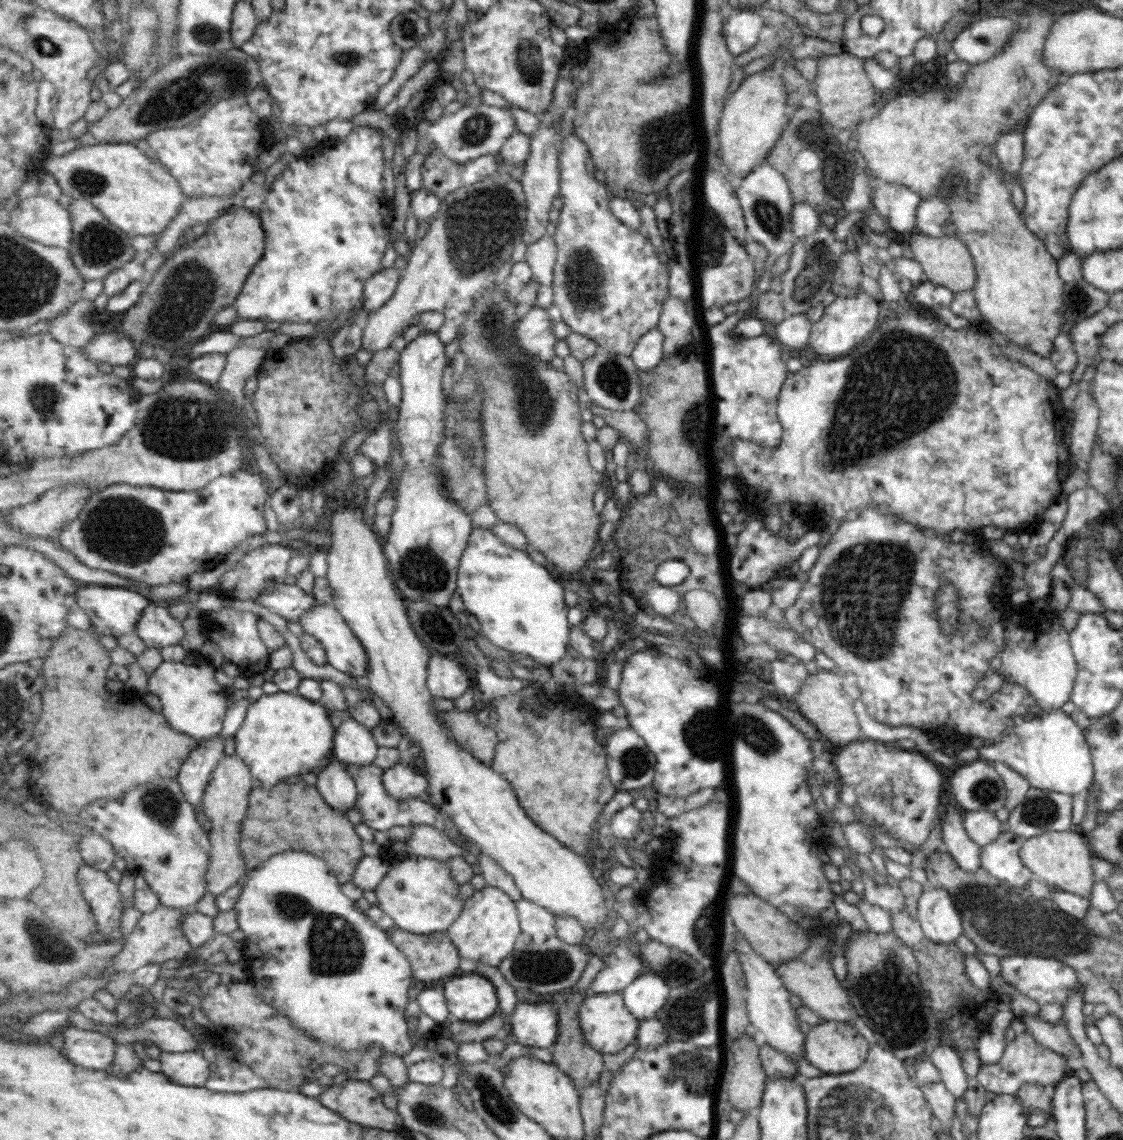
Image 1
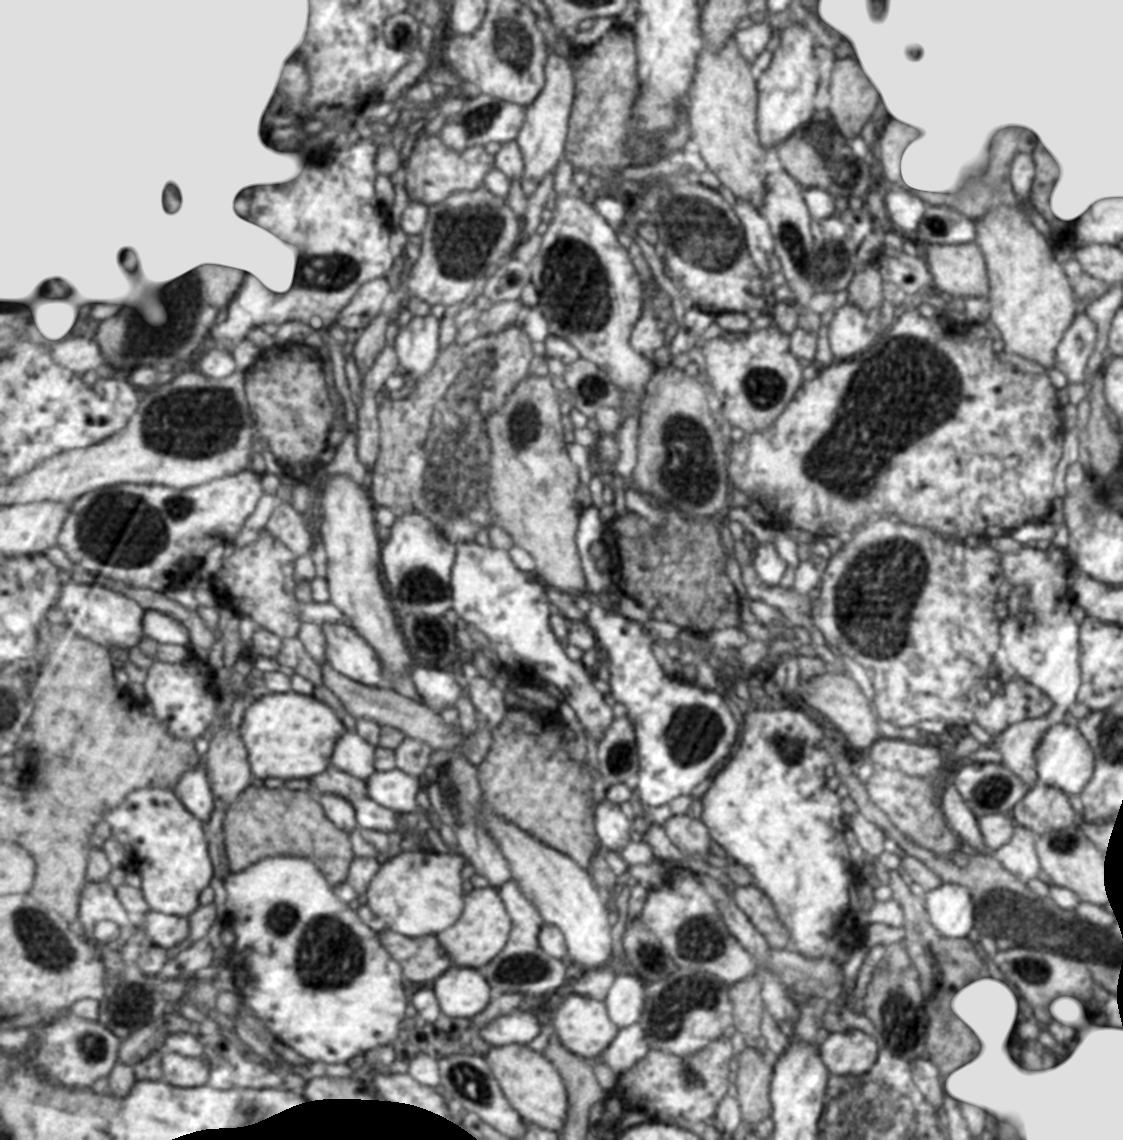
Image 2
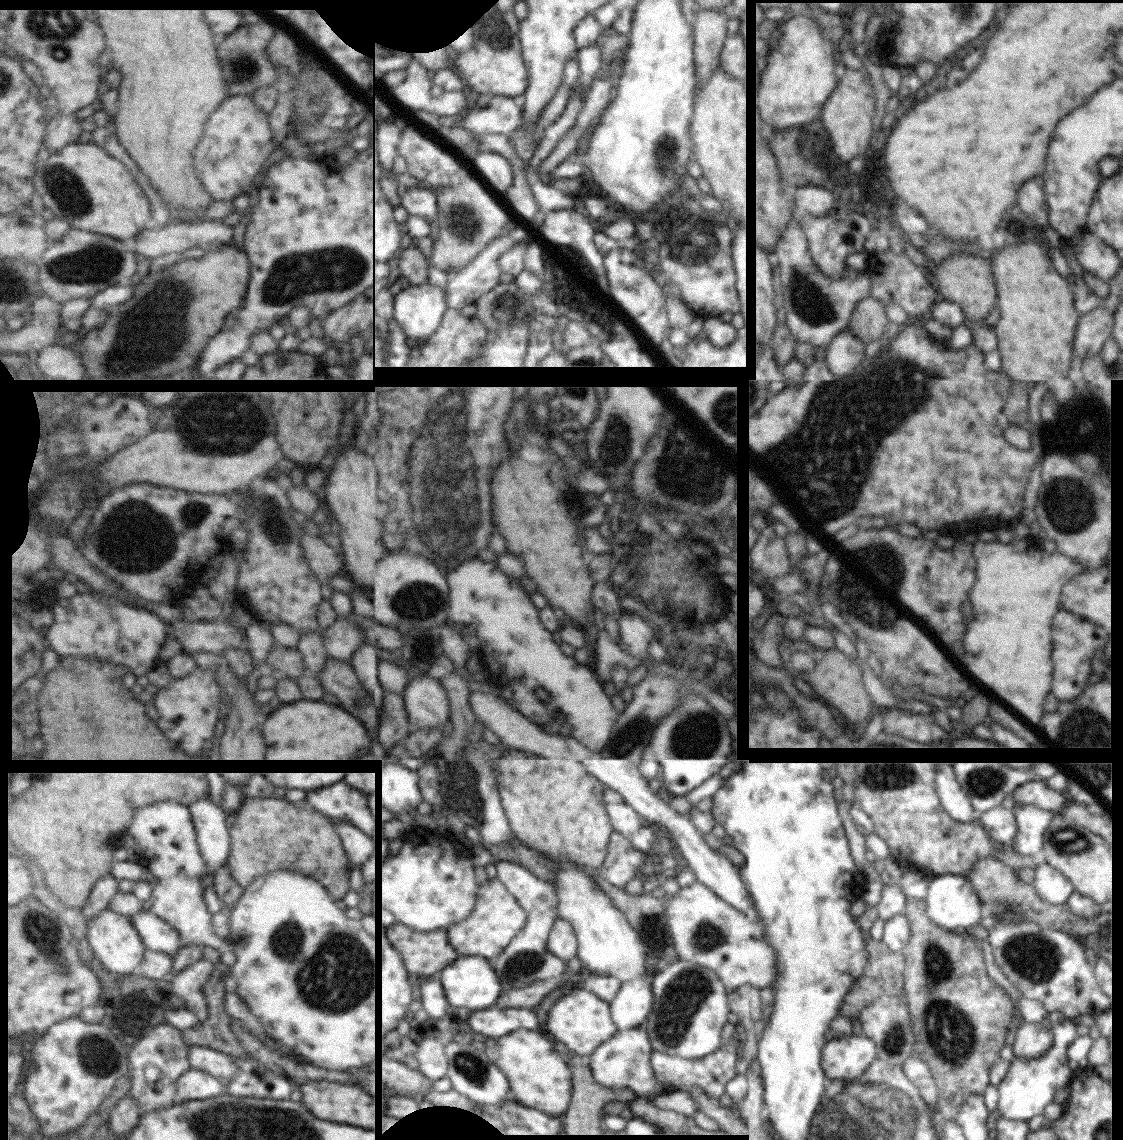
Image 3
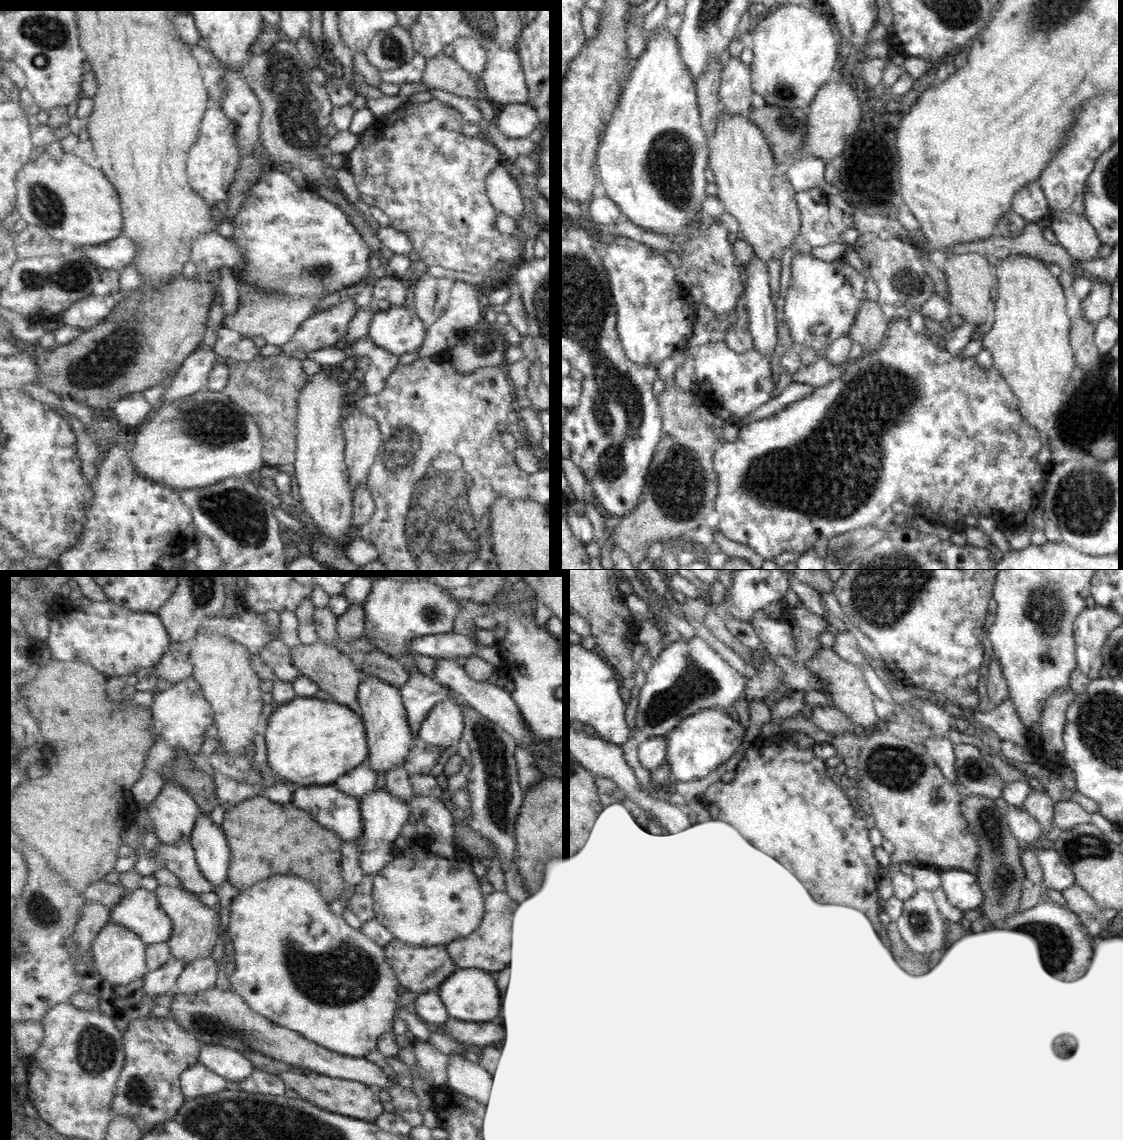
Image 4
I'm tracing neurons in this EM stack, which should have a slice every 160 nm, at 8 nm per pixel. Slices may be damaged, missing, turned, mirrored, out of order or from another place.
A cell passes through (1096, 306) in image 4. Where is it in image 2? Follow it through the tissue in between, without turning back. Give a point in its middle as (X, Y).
(1072, 355)

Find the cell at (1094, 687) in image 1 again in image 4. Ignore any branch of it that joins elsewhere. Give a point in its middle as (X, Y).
(1093, 626)

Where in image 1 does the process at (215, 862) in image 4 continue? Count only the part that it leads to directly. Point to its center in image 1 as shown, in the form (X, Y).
(195, 776)

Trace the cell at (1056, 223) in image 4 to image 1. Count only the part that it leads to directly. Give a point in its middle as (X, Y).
(1109, 271)

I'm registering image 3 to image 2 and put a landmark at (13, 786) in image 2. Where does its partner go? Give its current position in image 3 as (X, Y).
(21, 798)

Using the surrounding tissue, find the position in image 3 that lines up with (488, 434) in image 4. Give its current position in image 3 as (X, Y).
(495, 424)

